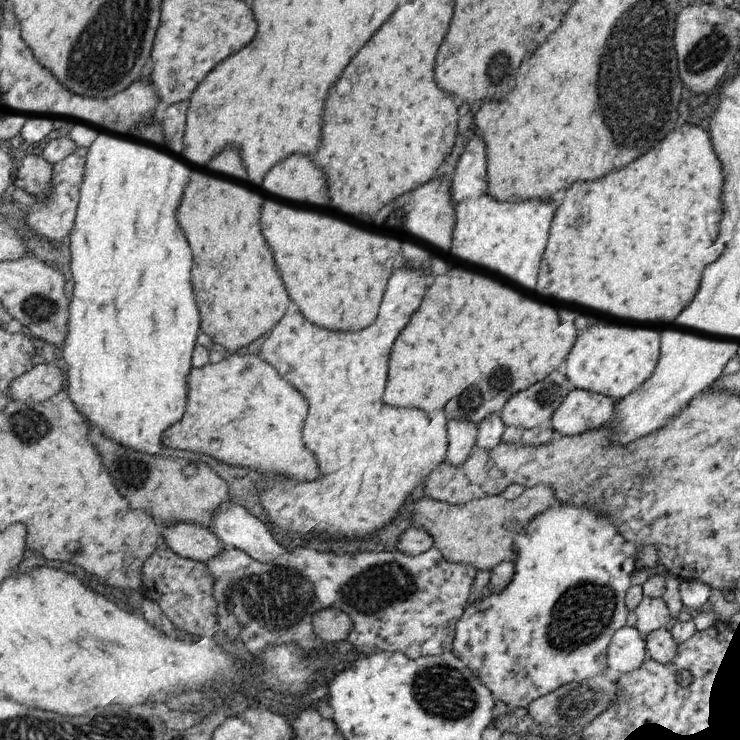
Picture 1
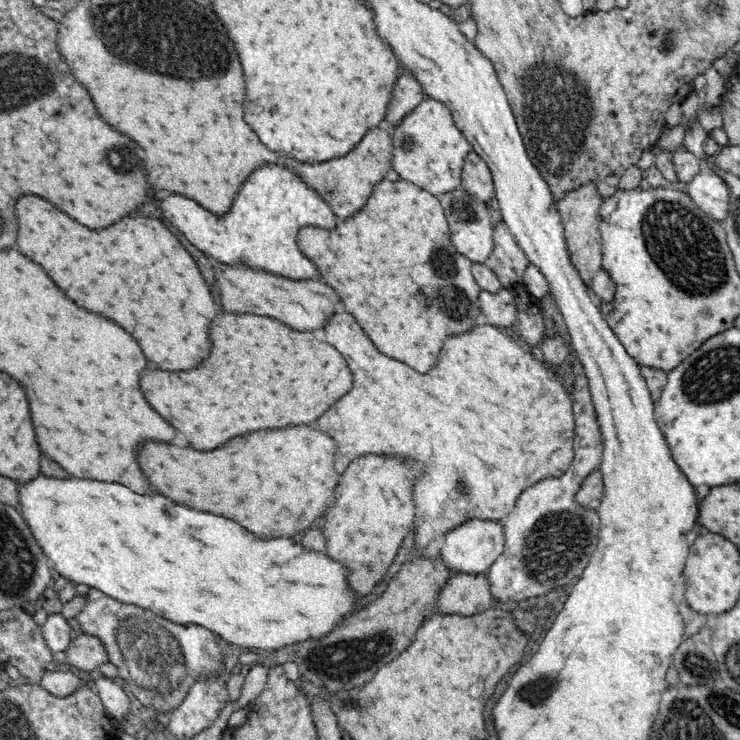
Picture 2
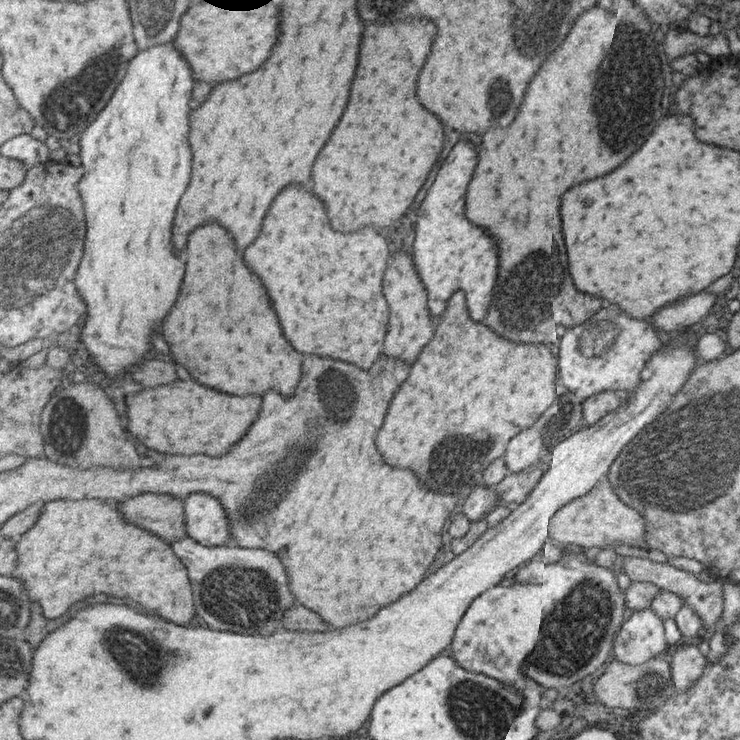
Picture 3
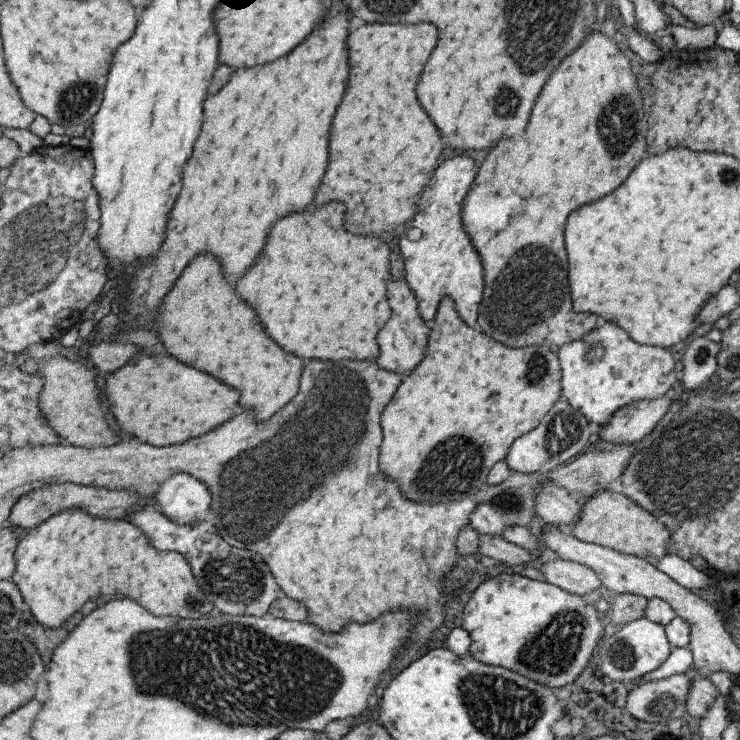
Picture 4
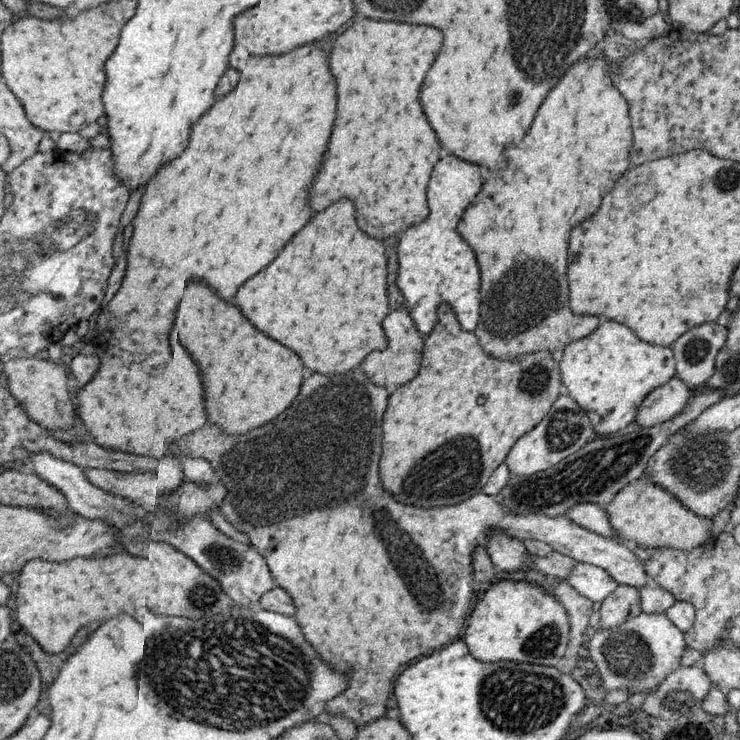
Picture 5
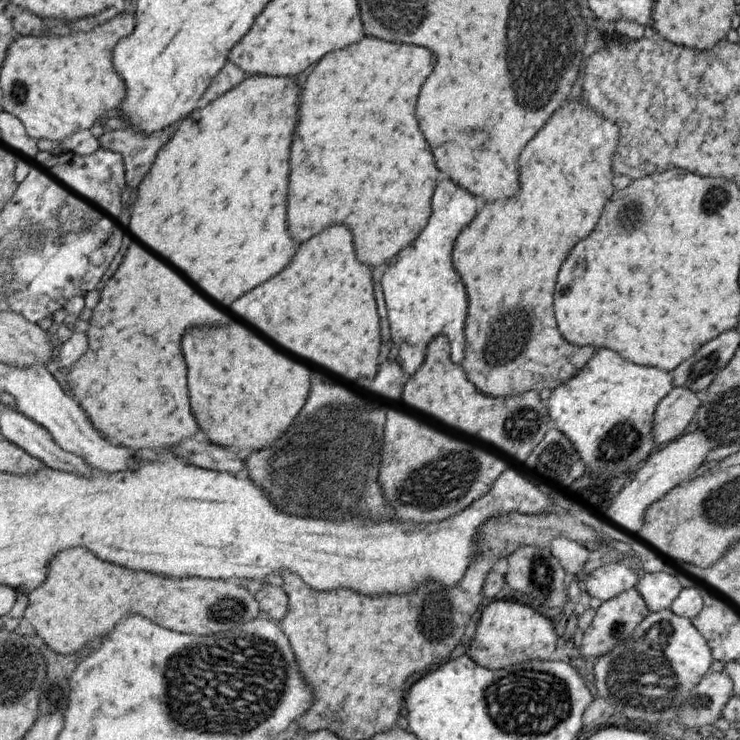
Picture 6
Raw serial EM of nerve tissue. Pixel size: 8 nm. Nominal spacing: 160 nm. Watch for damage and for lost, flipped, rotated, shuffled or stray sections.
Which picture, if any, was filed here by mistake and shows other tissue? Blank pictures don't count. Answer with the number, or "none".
none

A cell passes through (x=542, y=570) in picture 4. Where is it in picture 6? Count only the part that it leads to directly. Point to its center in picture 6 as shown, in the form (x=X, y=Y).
(x=612, y=579)

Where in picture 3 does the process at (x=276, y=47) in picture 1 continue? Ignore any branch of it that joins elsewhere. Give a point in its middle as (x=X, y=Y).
(x=255, y=137)

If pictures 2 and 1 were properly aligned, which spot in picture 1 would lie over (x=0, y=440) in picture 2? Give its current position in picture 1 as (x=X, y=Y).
(x=201, y=42)

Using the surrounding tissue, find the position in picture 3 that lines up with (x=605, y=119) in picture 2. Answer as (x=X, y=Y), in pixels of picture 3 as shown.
(x=680, y=510)

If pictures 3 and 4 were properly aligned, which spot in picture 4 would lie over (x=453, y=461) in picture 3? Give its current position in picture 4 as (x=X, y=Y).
(x=454, y=451)

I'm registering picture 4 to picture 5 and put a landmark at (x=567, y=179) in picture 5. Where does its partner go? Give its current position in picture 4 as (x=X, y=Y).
(x=565, y=188)

